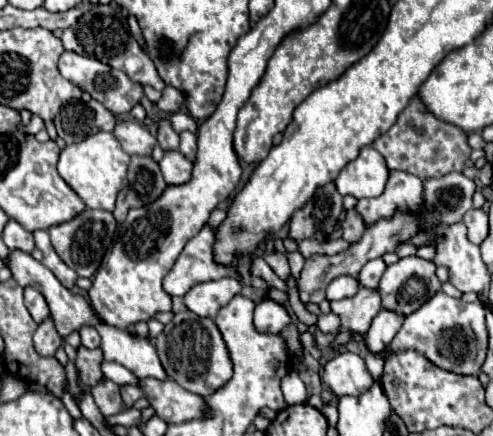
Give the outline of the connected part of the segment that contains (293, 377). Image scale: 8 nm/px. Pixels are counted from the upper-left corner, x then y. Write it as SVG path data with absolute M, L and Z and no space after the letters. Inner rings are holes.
M292 370L284 376L282 380L282 392L284 392L284 398L286 398L286 404L304 404L308 394L306 394L306 386L304 382L300 380L298 372Z

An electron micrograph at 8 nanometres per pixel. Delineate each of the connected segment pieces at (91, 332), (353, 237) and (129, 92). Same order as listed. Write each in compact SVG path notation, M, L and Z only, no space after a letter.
M84 326L84 328L80 328L80 336L82 336L82 344L86 348L98 348L100 346L100 336L98 336L96 328Z
M350 208L346 212L346 220L344 220L344 228L342 228L342 238L346 242L350 242L350 244L356 244L356 242L360 242L364 230L366 230L364 220L360 220L360 214L356 212L356 208Z
M64 52L60 56L60 62L58 62L58 68L60 68L60 74L70 80L74 86L78 86L80 90L88 92L94 100L98 100L100 104L104 104L112 114L120 116L120 114L128 114L132 110L134 104L140 102L140 98L144 96L142 92L142 86L132 82L124 72L120 70L114 70L110 68L108 64L102 64L94 58L86 58L86 56L80 56L80 54L74 54L74 52Z

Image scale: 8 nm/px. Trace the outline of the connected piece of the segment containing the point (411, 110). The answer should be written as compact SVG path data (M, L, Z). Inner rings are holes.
M418 96L410 100L406 110L398 116L396 124L372 146L384 156L390 170L404 170L420 176L422 180L440 178L448 172L462 172L464 162L470 158L472 152L472 148L468 146L468 134L462 128L456 128L454 124L442 122L432 116L432 112L428 112Z

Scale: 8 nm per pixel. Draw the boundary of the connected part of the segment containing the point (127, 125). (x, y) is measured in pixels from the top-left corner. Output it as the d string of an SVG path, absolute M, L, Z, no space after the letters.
M136 120L118 122L114 136L130 156L150 156L156 146L156 138L150 134L150 130Z

